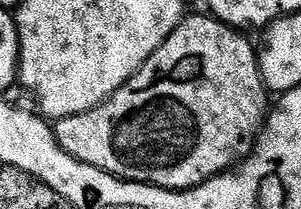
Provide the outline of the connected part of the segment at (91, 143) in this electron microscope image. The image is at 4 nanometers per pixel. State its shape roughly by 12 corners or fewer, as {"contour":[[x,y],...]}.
{"contour":[[184,16],[68,155],[176,191],[246,161],[269,116],[256,46]]}

